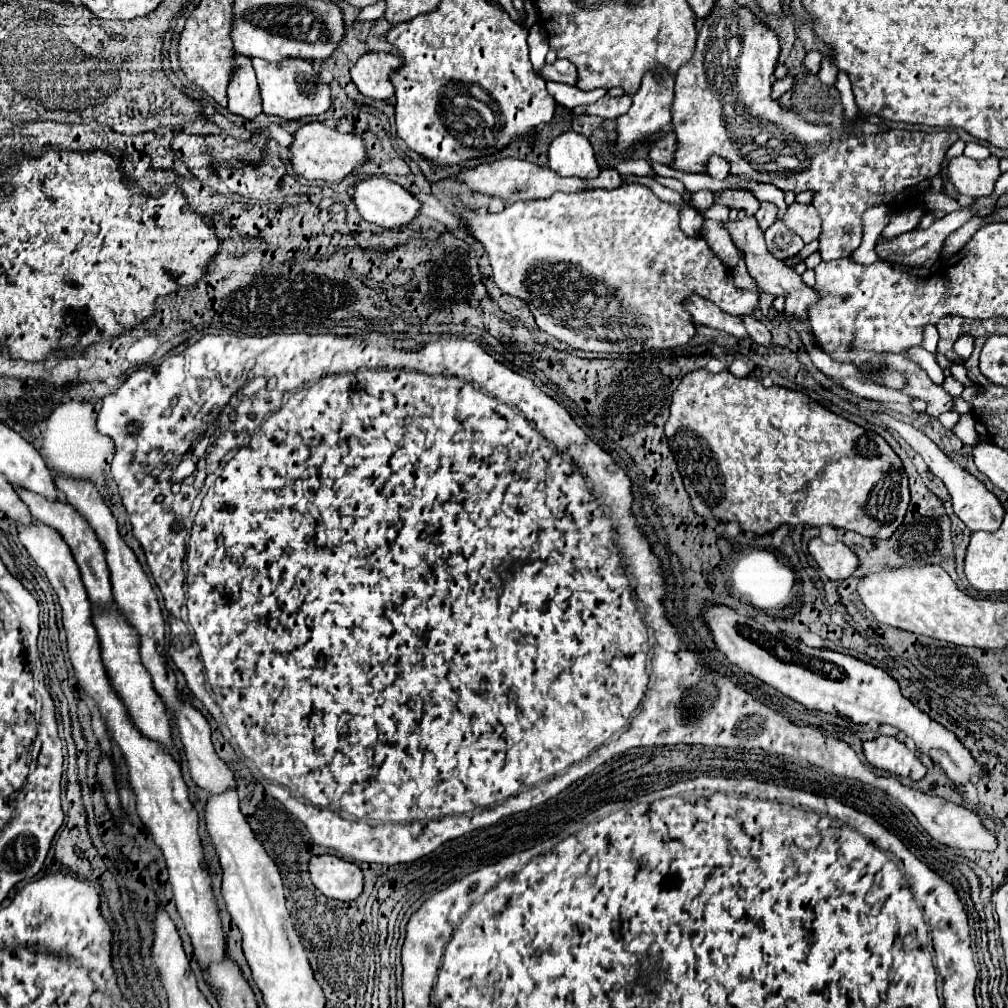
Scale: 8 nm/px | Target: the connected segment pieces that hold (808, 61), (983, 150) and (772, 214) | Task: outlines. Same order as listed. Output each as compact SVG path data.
M818 49L808 51L808 55L806 55L806 59L804 59L806 69L808 69L810 73L818 73L818 69L820 69L820 59L822 59L822 53L820 53Z
M966 143L964 155L978 161L978 159L988 159L988 157L990 157L990 151L988 151L988 147L984 147L984 145L980 145L980 143Z
M762 203L760 205L760 209L758 209L758 213L756 213L756 221L758 221L758 227L762 229L762 231L766 231L774 221L776 221L776 207L772 205L772 203Z

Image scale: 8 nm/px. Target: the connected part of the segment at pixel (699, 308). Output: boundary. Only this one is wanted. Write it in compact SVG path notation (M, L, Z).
M692 295L686 305L688 305L686 309L692 313L694 323L706 325L710 329L726 331L728 335L732 335L736 339L746 339L748 337L748 331L742 325L742 319L736 319L736 317L720 311L720 307L716 307L712 301L702 299L698 295Z

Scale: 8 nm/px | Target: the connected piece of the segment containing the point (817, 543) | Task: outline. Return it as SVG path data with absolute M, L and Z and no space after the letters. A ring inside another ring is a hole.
M816 537L810 541L808 551L816 559L818 567L832 581L842 581L842 579L852 577L858 567L858 557L840 541L834 545L826 545L820 537Z

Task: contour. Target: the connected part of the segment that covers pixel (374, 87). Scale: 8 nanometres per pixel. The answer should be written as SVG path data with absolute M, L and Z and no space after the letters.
M366 53L352 67L352 81L364 97L388 101L394 97L390 73L400 67L400 57L392 53Z

